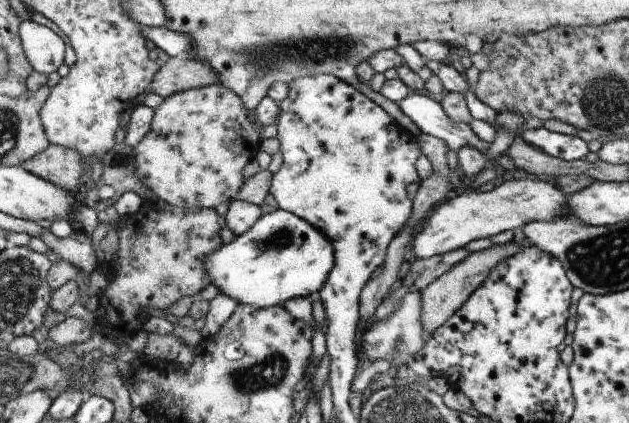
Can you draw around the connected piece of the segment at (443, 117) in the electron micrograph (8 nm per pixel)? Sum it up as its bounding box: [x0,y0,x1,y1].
[398,91,490,155]

